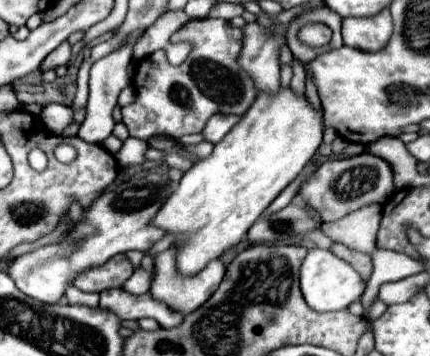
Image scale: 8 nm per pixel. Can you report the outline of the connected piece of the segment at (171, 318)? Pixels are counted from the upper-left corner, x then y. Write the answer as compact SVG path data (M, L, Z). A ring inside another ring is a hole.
M109 289L101 293L101 309L115 313L123 321L153 317L165 329L179 327L179 323L183 323L183 315L163 307L163 303L157 303L149 293L135 297L125 289Z

